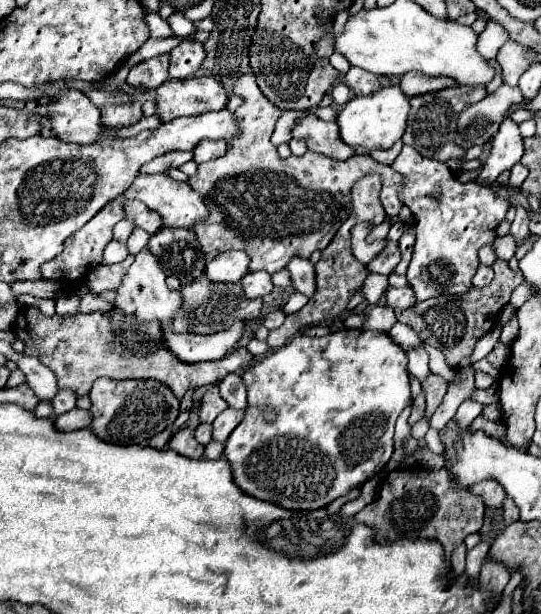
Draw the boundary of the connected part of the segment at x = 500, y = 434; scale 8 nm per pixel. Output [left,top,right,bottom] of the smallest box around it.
[470,416,506,442]

